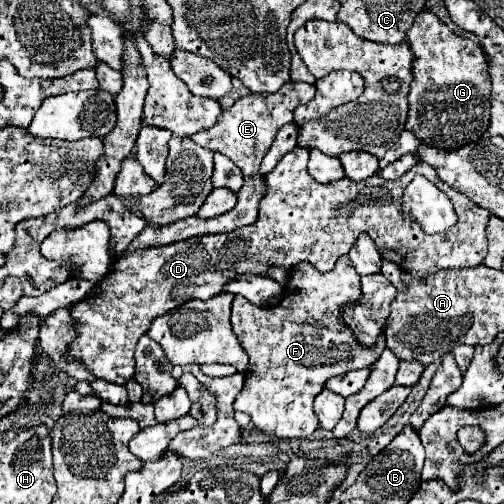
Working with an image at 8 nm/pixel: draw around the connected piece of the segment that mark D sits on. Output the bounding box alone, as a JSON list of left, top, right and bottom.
[70,147,488,385]

